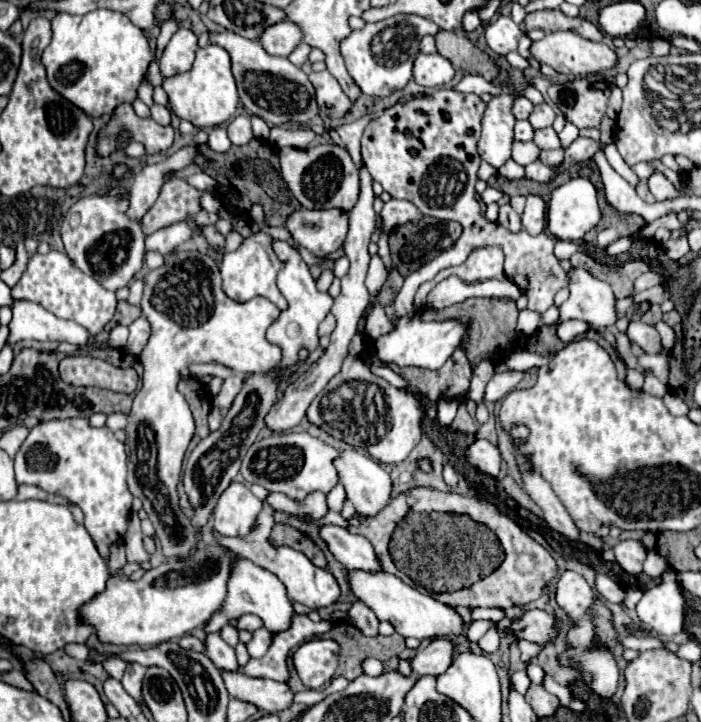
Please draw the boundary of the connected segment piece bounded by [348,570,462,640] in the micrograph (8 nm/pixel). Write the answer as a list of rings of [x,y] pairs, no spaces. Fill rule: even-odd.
[[[356,570],[356,572],[348,572],[348,586],[352,590],[352,594],[364,602],[370,610],[374,610],[374,614],[378,616],[378,620],[388,620],[394,630],[408,638],[434,638],[434,636],[458,636],[462,630],[462,618],[454,612],[454,608],[436,602],[432,596],[418,592],[416,588],[404,584],[400,578],[396,578],[394,574],[388,572],[364,572],[364,570]]]

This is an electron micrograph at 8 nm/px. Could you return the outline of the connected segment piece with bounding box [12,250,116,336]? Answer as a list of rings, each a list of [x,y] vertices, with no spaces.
[[[50,250],[44,256],[34,254],[30,258],[20,282],[12,288],[12,296],[14,296],[14,300],[30,300],[30,302],[42,304],[54,316],[72,320],[72,322],[88,328],[88,332],[92,332],[92,336],[102,334],[104,326],[108,324],[108,320],[112,320],[112,316],[116,312],[114,292],[104,290],[102,284],[96,284],[96,280],[92,280],[92,276],[74,268],[70,264],[68,256],[58,250]]]

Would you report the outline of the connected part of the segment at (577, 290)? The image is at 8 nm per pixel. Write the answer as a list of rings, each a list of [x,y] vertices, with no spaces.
[[[584,268],[568,270],[570,298],[560,306],[560,320],[578,318],[594,328],[606,328],[616,322],[614,294],[608,284],[596,280]]]

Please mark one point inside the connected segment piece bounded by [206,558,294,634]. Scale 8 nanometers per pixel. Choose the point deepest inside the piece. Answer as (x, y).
(251, 590)

